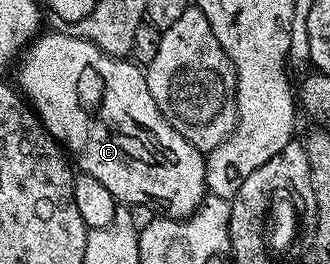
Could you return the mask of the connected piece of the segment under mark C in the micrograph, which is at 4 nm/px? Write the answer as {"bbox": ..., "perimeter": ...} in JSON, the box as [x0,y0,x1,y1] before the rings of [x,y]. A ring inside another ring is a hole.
{"bbox":[19,30,207,218],"perimeter":[[[52,30],[46,32],[46,36],[44,34],[38,35],[24,49],[23,55],[19,60],[19,65],[21,64],[20,91],[23,93],[24,99],[31,105],[33,111],[36,112],[37,117],[40,118],[41,125],[53,135],[53,139],[58,144],[63,146],[64,151],[71,157],[72,163],[78,169],[81,167],[80,171],[84,175],[103,182],[103,186],[107,190],[111,190],[114,200],[124,202],[126,205],[145,203],[166,217],[182,218],[192,215],[207,195],[205,186],[205,156],[195,146],[191,146],[191,142],[187,142],[187,138],[183,138],[183,134],[179,134],[179,130],[175,130],[169,125],[167,118],[163,118],[159,106],[155,106],[155,98],[151,98],[151,90],[147,90],[144,71],[132,59],[108,56],[103,50],[99,50],[99,46],[91,43],[90,40],[75,38],[74,36],[68,36],[62,32]]]}

